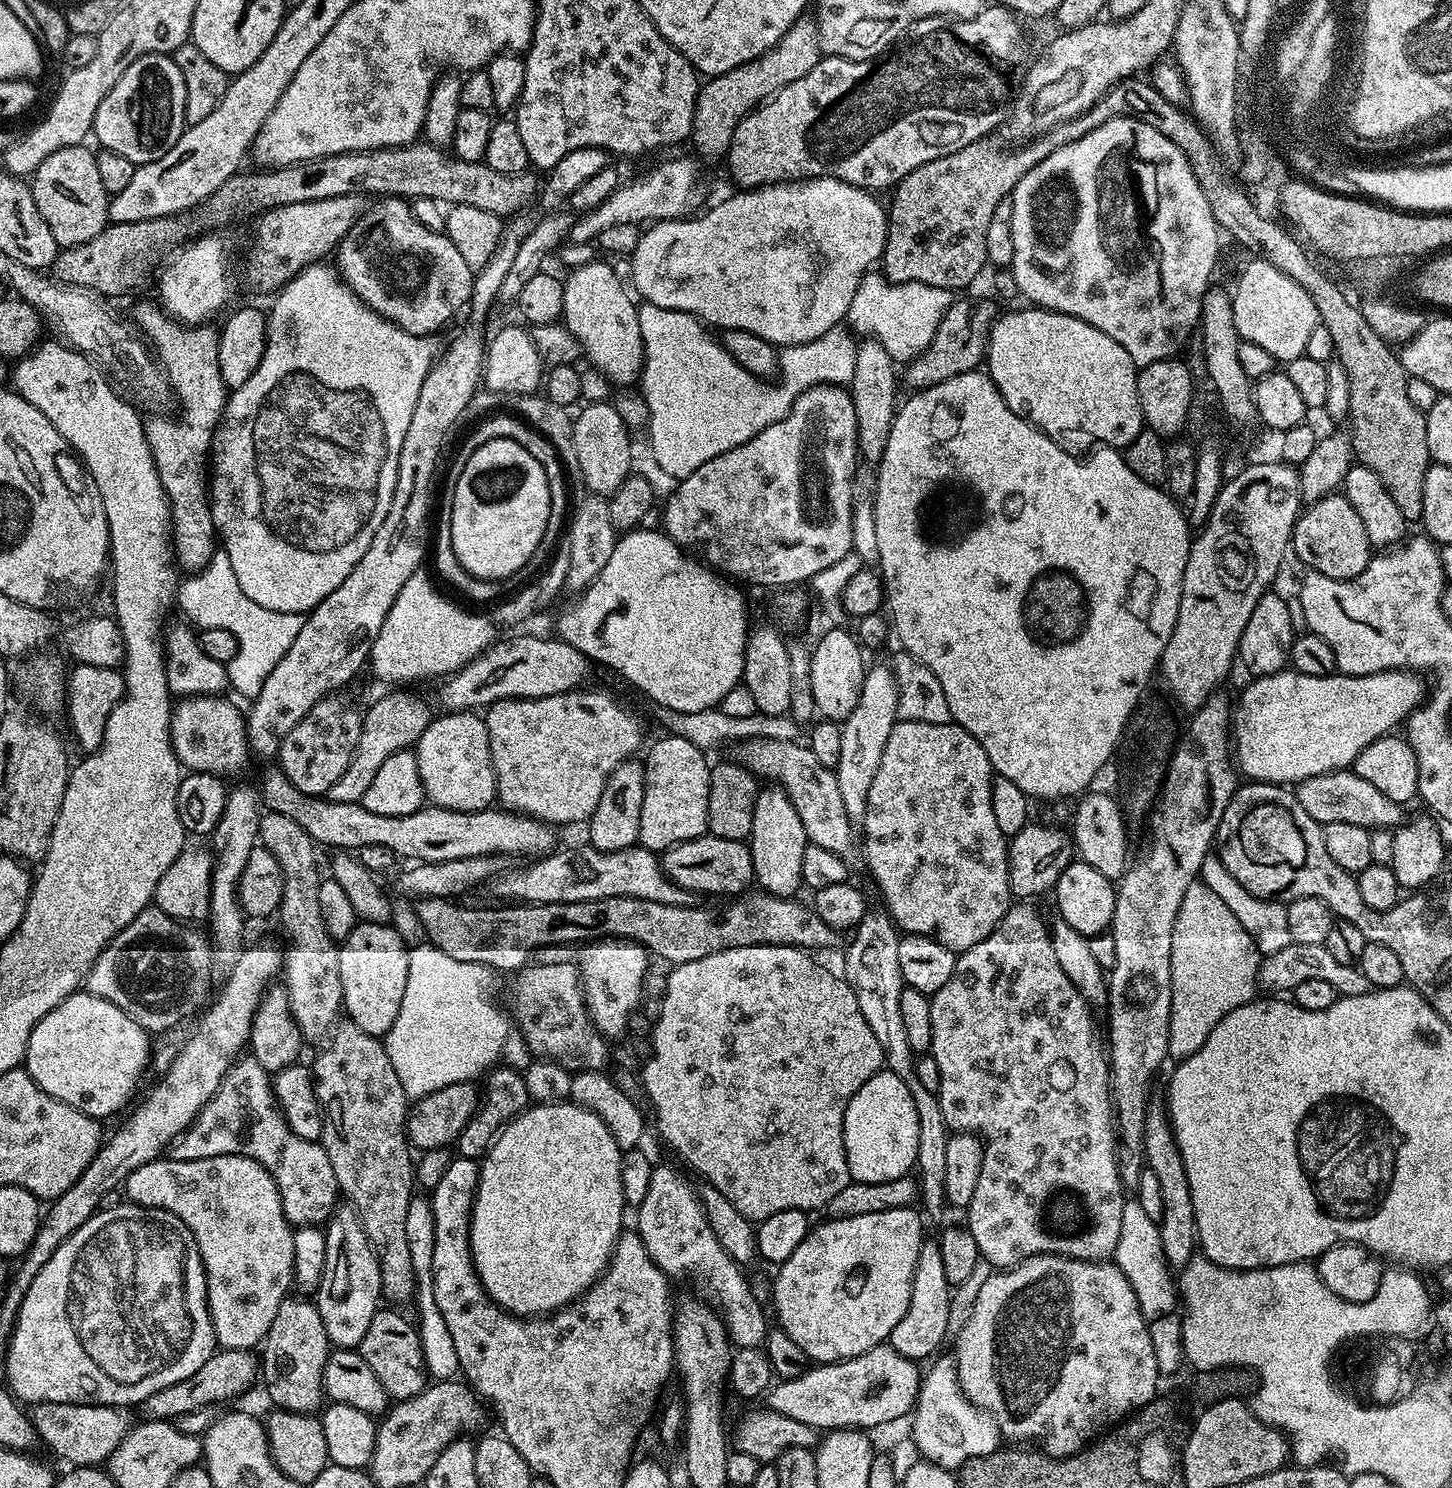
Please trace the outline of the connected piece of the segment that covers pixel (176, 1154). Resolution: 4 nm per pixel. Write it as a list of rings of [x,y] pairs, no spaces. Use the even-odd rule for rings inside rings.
[[[253,1067],[253,1072],[244,1072],[236,1084],[225,1083],[206,1102],[206,1106],[196,1115],[196,1121],[171,1145],[170,1156],[173,1160],[197,1160],[215,1156],[245,1156],[258,1162],[276,1179],[282,1198],[284,1217],[293,1226],[320,1226],[332,1215],[338,1204],[338,1189],[334,1178],[334,1166],[330,1166],[330,1154],[326,1154],[323,1143],[298,1138],[294,1130],[280,1113],[276,1105],[276,1093],[272,1091],[273,1077],[263,1068]]]

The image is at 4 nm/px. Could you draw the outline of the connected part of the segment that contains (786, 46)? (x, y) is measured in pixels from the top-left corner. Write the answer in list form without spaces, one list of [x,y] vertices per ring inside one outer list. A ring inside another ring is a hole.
[[[801,18],[770,51],[761,54],[757,60],[751,60],[721,76],[705,79],[696,99],[691,143],[696,143],[697,150],[704,156],[727,153],[734,138],[734,130],[742,117],[760,101],[782,90],[782,86],[798,82],[798,78],[810,74],[821,58],[820,35],[815,19]]]

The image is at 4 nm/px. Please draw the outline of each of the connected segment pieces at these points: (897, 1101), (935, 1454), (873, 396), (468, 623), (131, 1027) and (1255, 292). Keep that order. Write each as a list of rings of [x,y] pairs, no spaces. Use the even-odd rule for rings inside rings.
[[[892,1071],[874,1073],[846,1106],[844,1149],[849,1177],[858,1184],[877,1184],[905,1176],[916,1163],[918,1144],[918,1115],[910,1090]]]
[[[948,1353],[935,1360],[927,1365],[928,1372],[926,1368],[920,1377],[920,1392],[910,1416],[910,1439],[925,1461],[944,1469],[958,1470],[975,1456],[989,1456],[997,1451],[1001,1447],[1002,1437],[996,1424],[976,1424],[978,1409],[964,1397],[960,1383],[956,1380],[955,1357]]]
[[[868,338],[864,341],[861,341],[857,345],[857,360],[855,362],[855,374],[851,380],[850,383],[850,391],[852,393],[852,400],[855,402],[855,418],[858,422],[858,436],[857,436],[857,451],[859,454],[859,457],[861,458],[861,461],[864,463],[866,462],[867,466],[870,467],[869,470],[864,470],[864,468],[857,469],[856,476],[852,480],[852,486],[851,486],[851,506],[852,506],[852,522],[851,522],[851,538],[852,538],[852,546],[853,546],[853,553],[859,555],[861,561],[866,564],[872,564],[875,563],[880,556],[880,551],[878,550],[878,542],[877,542],[877,531],[875,529],[874,525],[874,506],[876,505],[876,473],[873,469],[875,469],[881,460],[882,454],[885,452],[886,448],[886,442],[889,441],[889,434],[890,434],[890,426],[892,425],[893,418],[895,416],[895,409],[898,402],[898,399],[896,400],[896,380],[898,384],[898,368],[896,372],[896,368],[894,364],[896,364],[895,357],[892,357],[891,354],[886,350],[884,346],[879,342],[879,340],[875,338]]]
[[[423,571],[409,578],[398,590],[382,630],[376,636],[370,653],[370,668],[388,686],[400,686],[403,680],[418,680],[426,676],[447,677],[459,668],[469,664],[485,648],[493,643],[494,624],[486,615],[467,612],[456,604],[451,604],[442,593],[423,576]]]
[[[77,990],[68,996],[42,1022],[34,1026],[28,1043],[26,1071],[46,1094],[82,1110],[82,1114],[105,1118],[112,1116],[132,1096],[140,1075],[150,1064],[149,1033],[141,1024],[134,1022],[118,1006],[92,995],[87,990]]]
[[[1252,258],[1245,266],[1236,284],[1236,297],[1231,297],[1230,303],[1237,337],[1241,341],[1254,342],[1254,346],[1262,346],[1262,350],[1278,362],[1303,356],[1310,334],[1314,334],[1316,325],[1320,323],[1320,315],[1310,294],[1294,282],[1294,278],[1259,258]]]

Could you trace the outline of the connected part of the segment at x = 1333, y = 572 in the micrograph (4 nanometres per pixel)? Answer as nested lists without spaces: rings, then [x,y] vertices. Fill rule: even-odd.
[[[1343,494],[1322,498],[1301,511],[1296,531],[1292,534],[1291,547],[1308,563],[1311,571],[1339,580],[1352,580],[1362,574],[1374,555],[1374,546],[1366,534],[1366,526],[1362,526],[1362,518],[1358,518],[1358,510],[1350,506]]]

